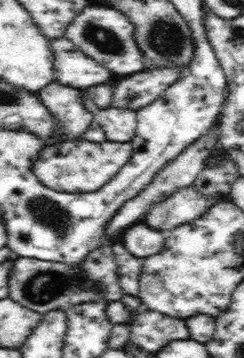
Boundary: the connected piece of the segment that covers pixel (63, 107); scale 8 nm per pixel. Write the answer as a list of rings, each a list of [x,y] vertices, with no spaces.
[[[53,82],[37,93],[40,101],[51,111],[56,120],[56,140],[67,141],[83,138],[93,122],[93,114],[83,105],[82,89]]]

